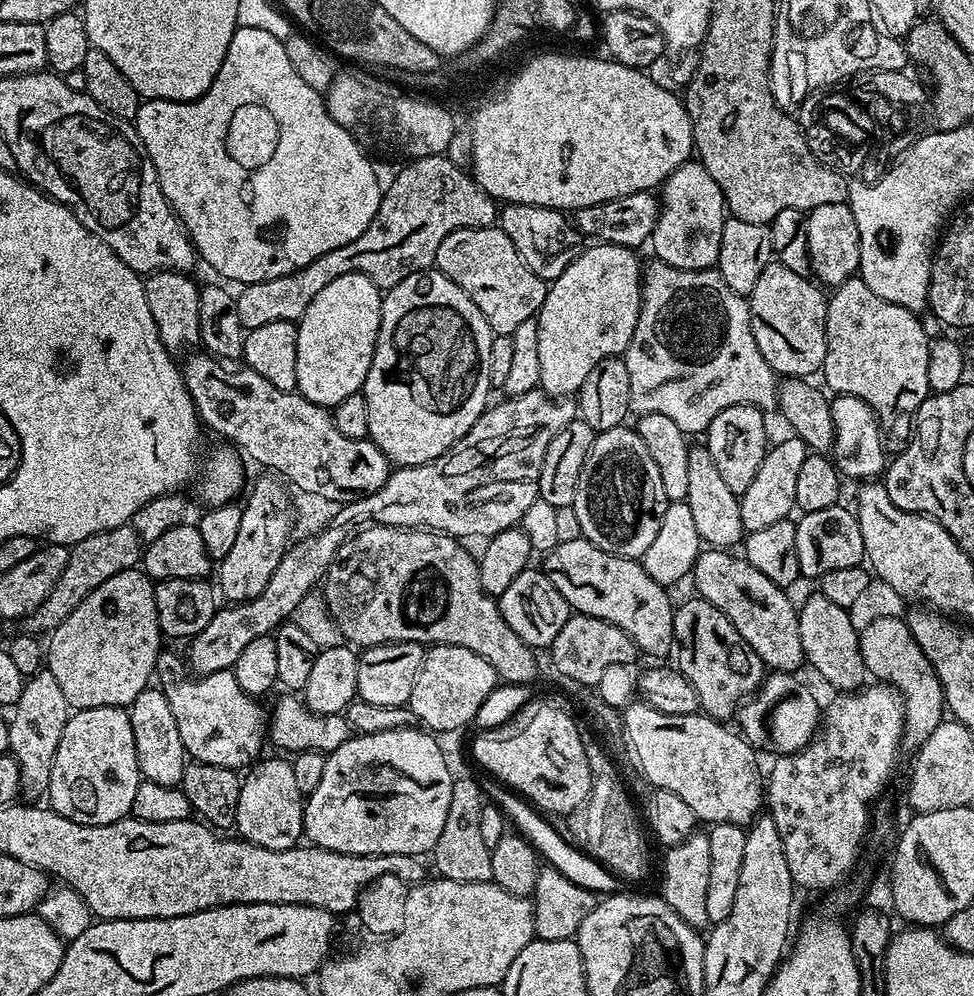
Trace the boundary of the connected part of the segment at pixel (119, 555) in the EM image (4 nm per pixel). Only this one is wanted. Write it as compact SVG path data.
M131 523L123 524L110 530L102 530L82 542L71 545L66 562L66 570L62 570L62 578L50 590L50 594L38 610L34 610L32 615L27 617L27 631L32 634L47 633L56 628L67 618L72 611L79 606L106 578L114 578L122 570L130 570L137 567L142 560L142 541L136 531L132 529Z

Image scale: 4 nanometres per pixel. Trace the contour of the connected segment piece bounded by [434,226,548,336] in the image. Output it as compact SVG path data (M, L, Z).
M459 228L446 238L442 238L442 246L438 246L436 263L437 272L446 274L454 286L461 288L482 310L482 318L491 326L498 336L511 336L522 322L533 319L539 313L542 302L548 293L548 284L514 250L514 242L506 238L499 228Z

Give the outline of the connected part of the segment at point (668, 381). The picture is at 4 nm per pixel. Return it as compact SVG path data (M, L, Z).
M653 259L652 265L645 267L642 272L642 287L640 289L640 317L638 326L634 326L634 334L628 343L628 349L622 354L622 359L626 362L626 371L630 373L630 406L632 412L637 417L646 414L666 414L666 418L671 418L685 434L692 432L703 433L709 426L712 419L722 410L730 406L742 406L749 404L761 410L776 408L776 386L778 383L777 373L772 371L772 367L762 358L762 350L758 350L758 342L754 342L754 330L750 326L750 310L745 297L740 296L726 282L720 279L719 271L712 268L702 270L686 270L672 268L669 264L663 264L661 260Z

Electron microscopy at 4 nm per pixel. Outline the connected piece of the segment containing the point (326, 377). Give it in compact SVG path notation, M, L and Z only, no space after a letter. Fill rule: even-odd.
M362 275L334 278L296 324L298 334L298 382L296 391L310 402L334 406L342 398L361 391L368 363L374 358L378 327L378 289Z

